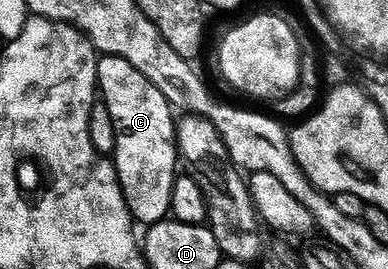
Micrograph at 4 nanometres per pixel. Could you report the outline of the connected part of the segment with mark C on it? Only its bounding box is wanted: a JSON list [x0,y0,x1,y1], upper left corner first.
[95,55,177,226]

